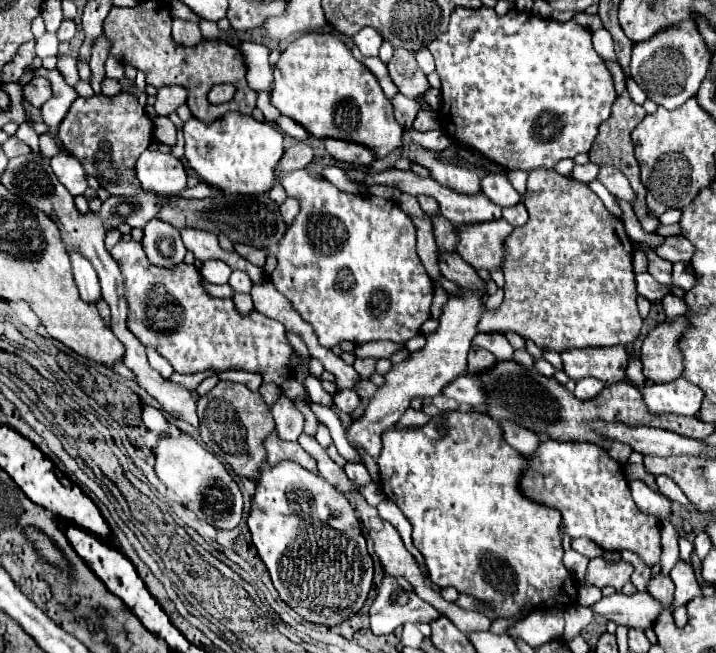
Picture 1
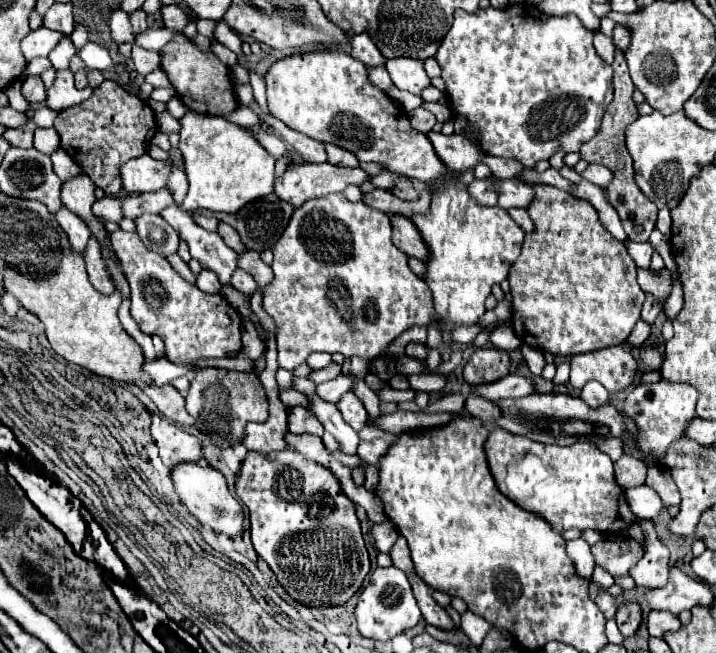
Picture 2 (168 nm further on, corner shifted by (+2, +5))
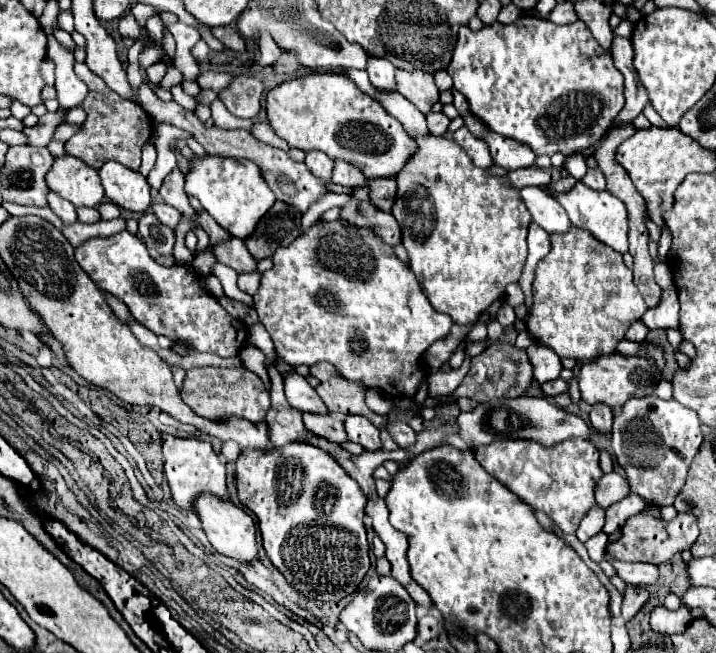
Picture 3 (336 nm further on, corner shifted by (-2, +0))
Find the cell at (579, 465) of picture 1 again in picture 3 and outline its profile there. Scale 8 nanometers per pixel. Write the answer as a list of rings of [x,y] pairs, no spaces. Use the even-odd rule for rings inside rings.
[[[568,438],[558,446],[542,446],[524,440],[494,440],[492,444],[474,448],[480,466],[498,482],[508,486],[534,510],[554,520],[564,534],[574,534],[580,520],[596,504],[594,486],[602,476],[598,466],[598,448],[584,438]]]

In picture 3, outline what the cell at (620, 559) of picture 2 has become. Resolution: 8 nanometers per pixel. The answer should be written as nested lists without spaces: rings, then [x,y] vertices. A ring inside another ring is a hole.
[[[642,512],[628,518],[620,530],[622,530],[622,536],[614,544],[608,546],[608,552],[614,558],[624,560],[624,562],[648,562],[656,566],[668,562],[678,552],[690,550],[690,546],[698,538],[698,526],[692,514],[678,514],[674,520],[664,522],[660,518],[654,518],[652,514]]]

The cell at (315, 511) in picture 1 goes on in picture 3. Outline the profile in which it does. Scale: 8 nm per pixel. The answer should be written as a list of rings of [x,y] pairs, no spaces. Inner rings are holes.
[[[292,442],[272,450],[242,450],[236,460],[236,482],[240,502],[258,518],[268,558],[294,590],[322,602],[336,602],[358,590],[370,568],[366,528],[362,522],[368,498],[358,482],[354,482],[328,452],[304,442]]]

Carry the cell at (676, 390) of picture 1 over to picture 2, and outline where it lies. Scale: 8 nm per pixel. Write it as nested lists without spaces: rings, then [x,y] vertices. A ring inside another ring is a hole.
[[[660,379],[658,383],[642,383],[630,391],[630,395],[624,401],[622,413],[632,417],[638,425],[636,445],[646,455],[644,461],[658,463],[656,457],[662,455],[672,441],[676,441],[678,437],[684,435],[688,421],[696,417],[696,413],[694,413],[696,401],[698,401],[698,391],[692,385],[672,383],[672,381],[664,381],[664,379]]]

